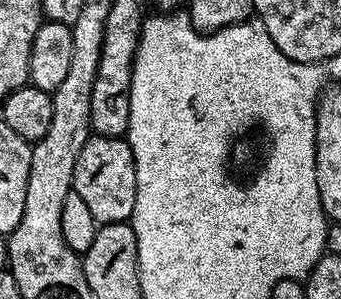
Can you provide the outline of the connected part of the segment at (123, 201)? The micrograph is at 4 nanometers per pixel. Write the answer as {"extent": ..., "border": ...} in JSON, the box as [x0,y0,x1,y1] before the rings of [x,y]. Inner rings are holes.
{"extent":[72,134,136,225],"border":[[[91,134],[84,149],[80,149],[72,189],[80,193],[99,225],[127,222],[133,216],[136,205],[136,165],[125,138],[113,139]]]}

